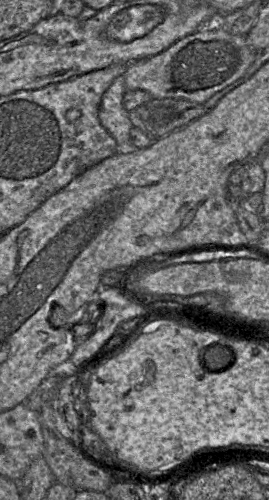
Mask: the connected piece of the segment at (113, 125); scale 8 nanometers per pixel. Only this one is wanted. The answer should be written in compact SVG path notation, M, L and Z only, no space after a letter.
M124 76L116 77L104 92L98 112L102 126L117 142L117 153L130 153L140 149L133 146L130 141L130 130L133 125L129 111L123 106L126 91Z

